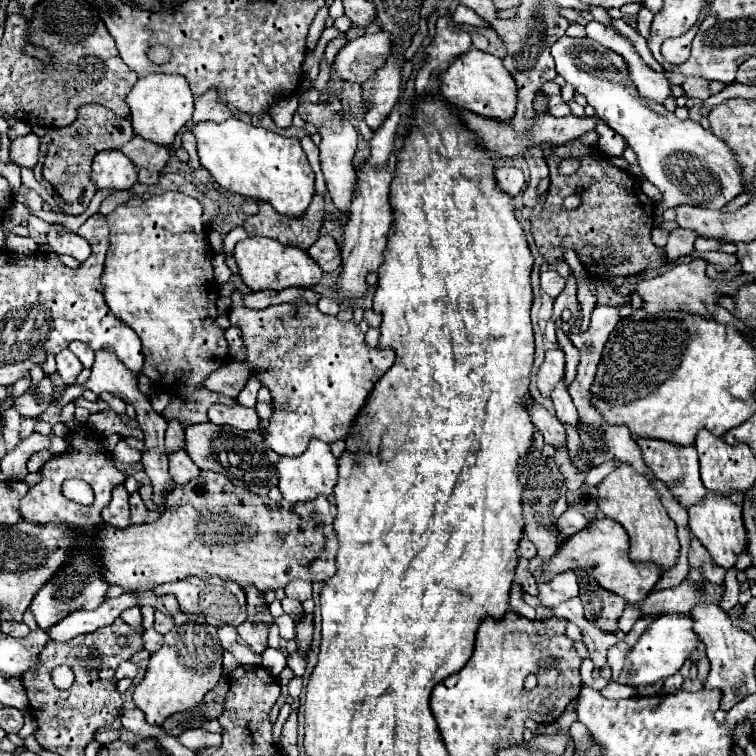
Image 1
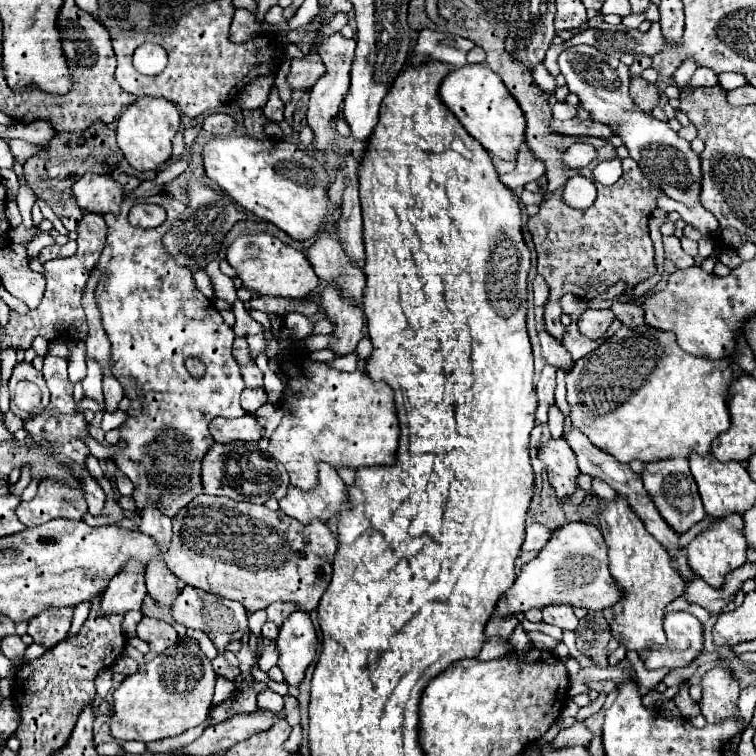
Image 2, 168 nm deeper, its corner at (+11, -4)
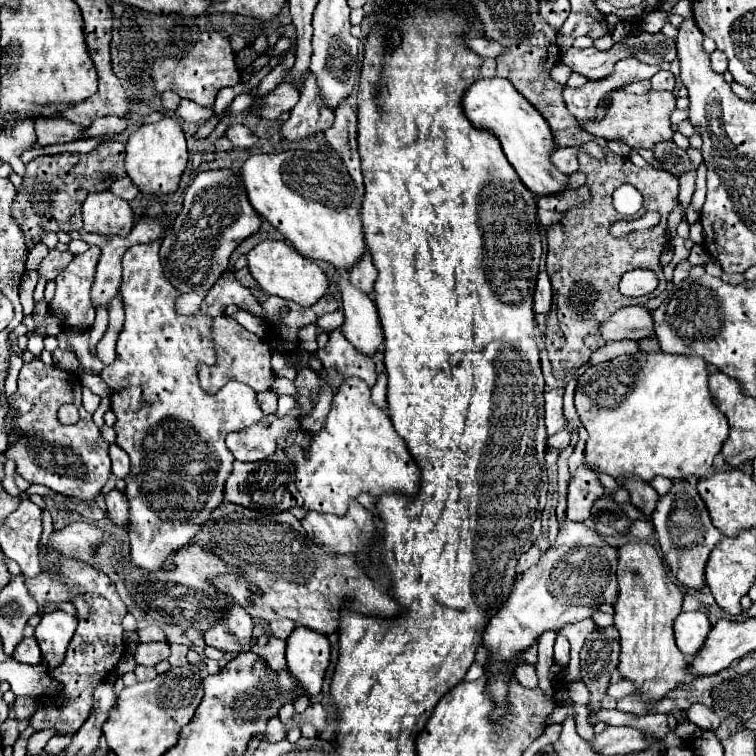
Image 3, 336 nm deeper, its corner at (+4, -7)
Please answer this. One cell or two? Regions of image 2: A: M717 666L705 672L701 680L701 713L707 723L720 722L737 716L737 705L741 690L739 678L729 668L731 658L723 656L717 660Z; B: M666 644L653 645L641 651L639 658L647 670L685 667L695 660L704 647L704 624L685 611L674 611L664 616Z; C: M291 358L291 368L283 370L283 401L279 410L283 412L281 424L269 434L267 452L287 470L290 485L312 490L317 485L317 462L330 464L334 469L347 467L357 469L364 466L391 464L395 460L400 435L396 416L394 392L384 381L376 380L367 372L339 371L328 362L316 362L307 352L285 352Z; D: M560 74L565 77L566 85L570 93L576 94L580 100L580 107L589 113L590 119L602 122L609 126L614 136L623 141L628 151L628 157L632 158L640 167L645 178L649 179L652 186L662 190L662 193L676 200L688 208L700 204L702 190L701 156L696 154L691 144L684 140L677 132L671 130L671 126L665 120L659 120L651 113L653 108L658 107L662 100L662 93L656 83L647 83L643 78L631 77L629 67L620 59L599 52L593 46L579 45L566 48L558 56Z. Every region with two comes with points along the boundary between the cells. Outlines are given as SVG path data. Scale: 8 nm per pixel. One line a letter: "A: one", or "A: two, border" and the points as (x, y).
A: one
B: one
C: one
D: two, border (631, 77), (629, 80), (630, 97), (642, 109), (650, 113)

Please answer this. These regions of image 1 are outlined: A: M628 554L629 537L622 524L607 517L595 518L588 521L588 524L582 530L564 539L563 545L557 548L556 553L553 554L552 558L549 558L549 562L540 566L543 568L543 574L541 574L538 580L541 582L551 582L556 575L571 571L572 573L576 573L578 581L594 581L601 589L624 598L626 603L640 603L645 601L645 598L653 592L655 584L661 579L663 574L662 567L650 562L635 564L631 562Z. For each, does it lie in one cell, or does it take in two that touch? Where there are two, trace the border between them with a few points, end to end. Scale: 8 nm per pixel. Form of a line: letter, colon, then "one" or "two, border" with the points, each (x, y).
A: one

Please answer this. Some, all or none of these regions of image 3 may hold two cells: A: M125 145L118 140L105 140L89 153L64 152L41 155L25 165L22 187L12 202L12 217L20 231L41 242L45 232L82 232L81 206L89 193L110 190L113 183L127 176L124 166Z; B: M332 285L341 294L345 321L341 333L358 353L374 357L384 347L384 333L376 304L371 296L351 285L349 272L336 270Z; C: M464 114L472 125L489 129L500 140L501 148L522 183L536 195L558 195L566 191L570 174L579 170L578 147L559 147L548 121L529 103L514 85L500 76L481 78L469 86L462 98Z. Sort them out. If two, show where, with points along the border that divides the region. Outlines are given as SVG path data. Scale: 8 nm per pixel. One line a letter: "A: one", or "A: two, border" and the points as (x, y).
A: one
B: one
C: two, border (557, 148), (551, 154), (551, 162), (562, 172), (569, 174)

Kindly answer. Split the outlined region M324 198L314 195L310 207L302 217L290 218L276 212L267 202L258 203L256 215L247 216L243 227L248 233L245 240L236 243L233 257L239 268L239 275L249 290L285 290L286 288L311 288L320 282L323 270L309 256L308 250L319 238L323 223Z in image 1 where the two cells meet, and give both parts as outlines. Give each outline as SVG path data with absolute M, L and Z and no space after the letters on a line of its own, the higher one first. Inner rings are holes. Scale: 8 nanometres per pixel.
M314 195L310 207L302 217L290 218L276 212L267 202L258 203L256 215L247 216L243 227L248 237L264 236L274 238L287 246L297 246L309 250L319 238L323 223L324 198Z
M264 236L246 237L236 243L233 257L239 268L239 275L249 290L285 290L286 288L311 288L320 282L323 270L312 260L307 250L297 246L281 244L274 238Z

